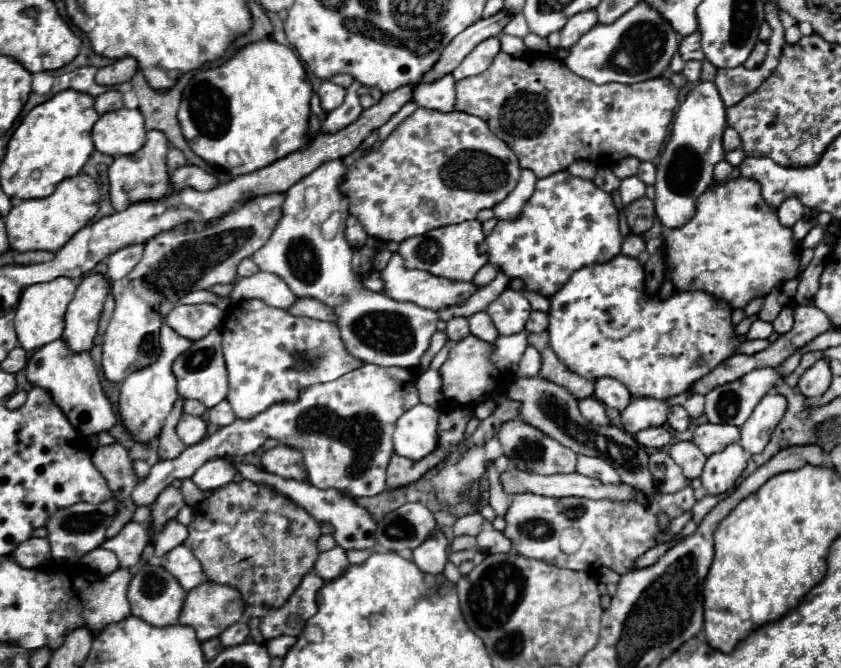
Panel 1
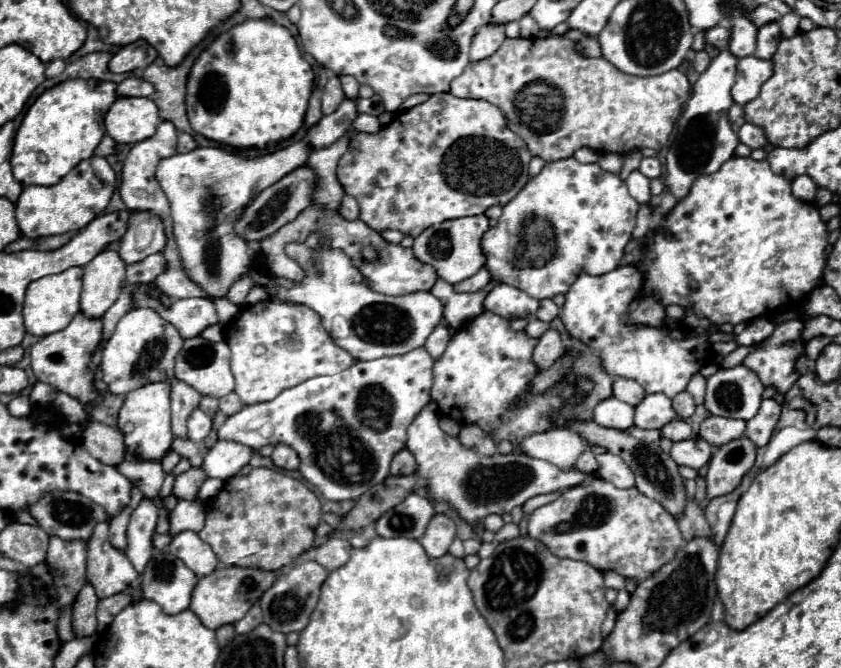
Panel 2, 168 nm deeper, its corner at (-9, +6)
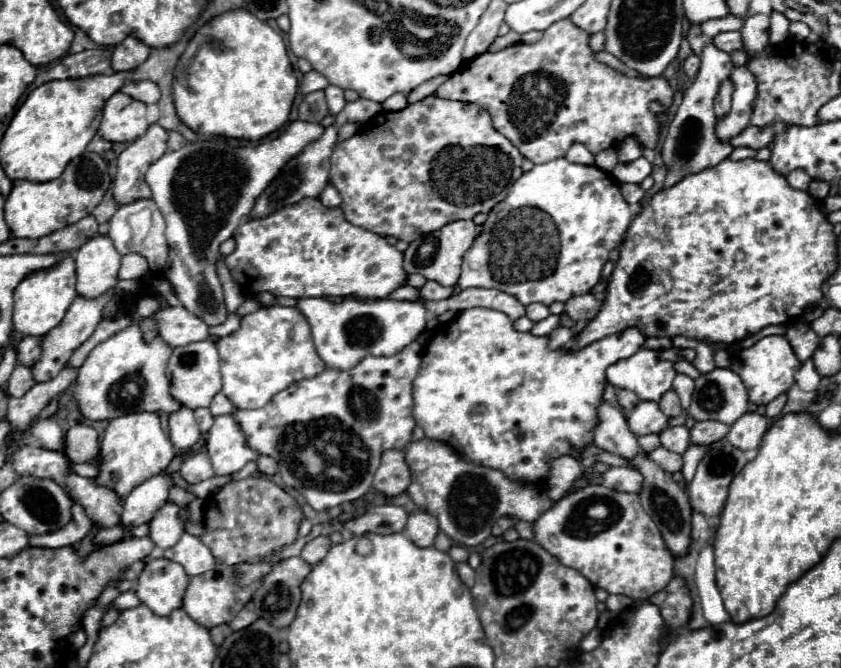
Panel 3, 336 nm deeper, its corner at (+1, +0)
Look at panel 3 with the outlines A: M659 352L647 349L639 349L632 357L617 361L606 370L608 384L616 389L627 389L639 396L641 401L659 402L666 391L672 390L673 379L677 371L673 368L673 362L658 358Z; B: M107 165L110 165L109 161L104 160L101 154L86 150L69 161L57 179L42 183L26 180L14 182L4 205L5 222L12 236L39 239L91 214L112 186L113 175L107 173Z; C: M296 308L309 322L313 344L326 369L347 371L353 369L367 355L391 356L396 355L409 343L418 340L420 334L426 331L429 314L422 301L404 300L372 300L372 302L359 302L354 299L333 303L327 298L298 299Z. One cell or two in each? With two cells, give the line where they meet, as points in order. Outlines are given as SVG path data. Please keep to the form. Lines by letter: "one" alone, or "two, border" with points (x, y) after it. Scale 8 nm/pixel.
A: one
B: one
C: one

